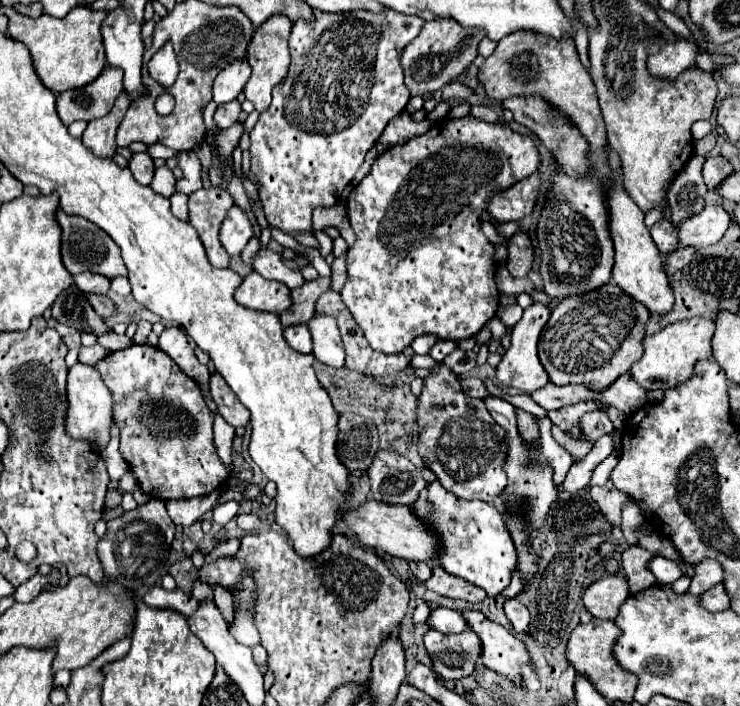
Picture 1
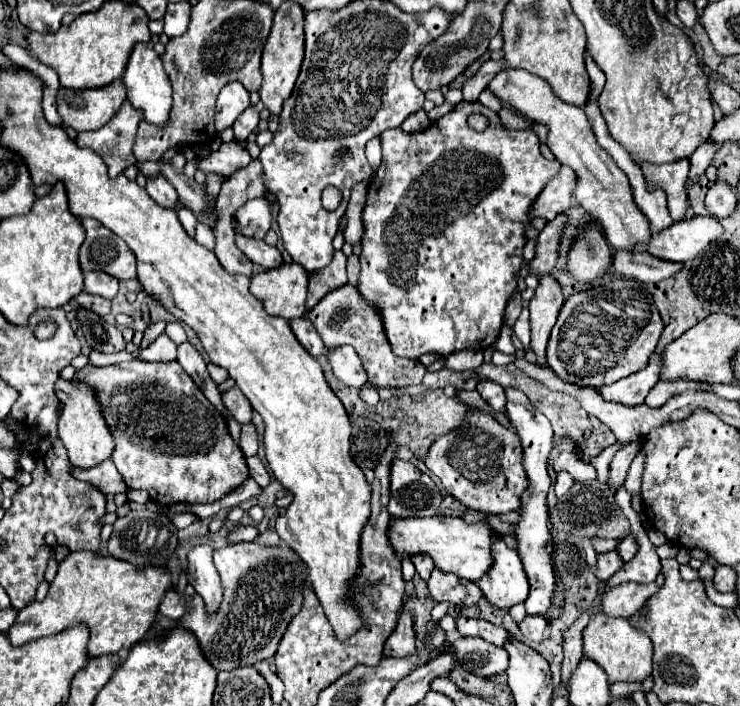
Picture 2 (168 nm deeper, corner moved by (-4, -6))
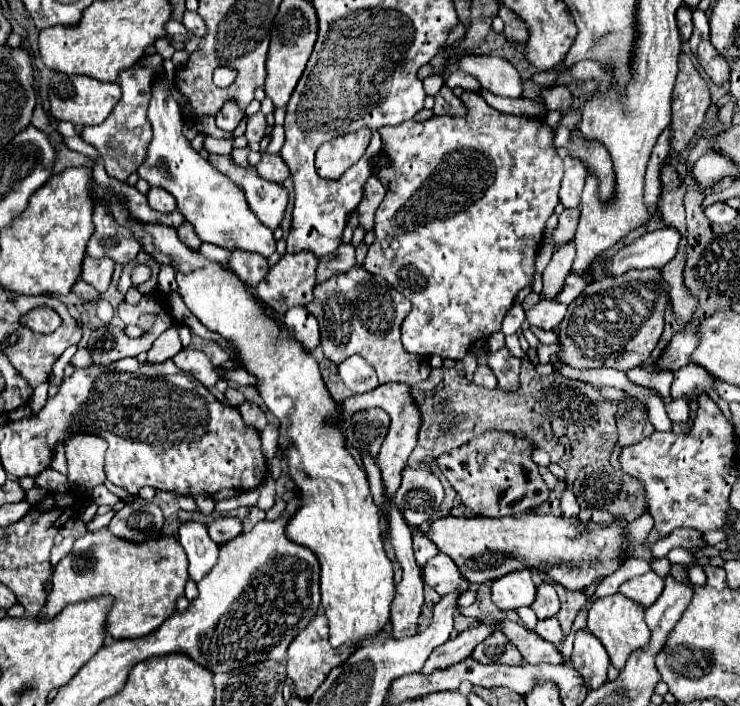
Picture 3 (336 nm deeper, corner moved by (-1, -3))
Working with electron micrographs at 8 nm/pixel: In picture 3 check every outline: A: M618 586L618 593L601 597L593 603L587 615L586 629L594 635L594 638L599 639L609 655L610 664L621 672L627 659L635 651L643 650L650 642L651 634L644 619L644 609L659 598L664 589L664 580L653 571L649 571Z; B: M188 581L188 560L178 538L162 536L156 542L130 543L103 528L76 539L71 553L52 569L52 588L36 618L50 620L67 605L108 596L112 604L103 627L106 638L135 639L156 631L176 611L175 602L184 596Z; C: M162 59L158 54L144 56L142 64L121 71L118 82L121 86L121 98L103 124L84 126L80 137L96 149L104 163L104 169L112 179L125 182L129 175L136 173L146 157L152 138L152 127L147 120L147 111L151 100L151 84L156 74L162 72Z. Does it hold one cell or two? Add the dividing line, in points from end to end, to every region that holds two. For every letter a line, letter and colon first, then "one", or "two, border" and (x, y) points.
A: two, border (618, 593), (634, 600), (644, 608)
B: one
C: one

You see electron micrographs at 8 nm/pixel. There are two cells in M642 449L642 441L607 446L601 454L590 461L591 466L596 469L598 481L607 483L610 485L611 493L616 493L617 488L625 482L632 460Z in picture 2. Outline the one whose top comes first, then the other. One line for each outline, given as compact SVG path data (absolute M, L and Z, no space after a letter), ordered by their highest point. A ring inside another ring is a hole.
M632 441L622 445L622 448L616 451L616 455L610 463L609 482L607 483L610 485L611 493L616 493L617 488L624 484L632 460L642 449L642 441Z
M614 443L612 446L607 446L607 448L602 450L601 454L591 459L590 463L596 469L598 481L609 482L610 463L614 459L616 451L620 450L620 448L622 448L622 445Z

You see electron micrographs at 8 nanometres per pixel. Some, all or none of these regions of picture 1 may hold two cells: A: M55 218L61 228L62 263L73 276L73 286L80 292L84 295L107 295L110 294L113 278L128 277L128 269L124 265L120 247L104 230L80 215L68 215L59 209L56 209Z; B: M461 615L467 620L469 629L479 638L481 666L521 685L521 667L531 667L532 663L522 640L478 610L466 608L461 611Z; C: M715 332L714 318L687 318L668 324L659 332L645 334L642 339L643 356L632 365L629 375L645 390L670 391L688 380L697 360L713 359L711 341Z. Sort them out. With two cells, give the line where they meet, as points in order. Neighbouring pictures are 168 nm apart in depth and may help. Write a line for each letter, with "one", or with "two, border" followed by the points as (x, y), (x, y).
A: two, border (73, 276), (82, 271), (92, 271), (105, 275), (110, 280)
B: one
C: one

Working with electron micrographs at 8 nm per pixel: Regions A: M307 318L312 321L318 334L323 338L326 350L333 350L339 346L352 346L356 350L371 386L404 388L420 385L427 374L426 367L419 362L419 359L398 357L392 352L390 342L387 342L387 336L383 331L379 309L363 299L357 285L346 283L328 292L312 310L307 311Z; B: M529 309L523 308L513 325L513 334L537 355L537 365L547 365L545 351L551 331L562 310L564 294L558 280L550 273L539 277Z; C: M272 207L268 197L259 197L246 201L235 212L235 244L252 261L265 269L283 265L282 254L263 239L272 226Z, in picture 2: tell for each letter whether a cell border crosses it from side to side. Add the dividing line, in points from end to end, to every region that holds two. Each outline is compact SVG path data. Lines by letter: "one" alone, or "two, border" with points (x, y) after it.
A: one
B: two, border (529, 309), (530, 339), (527, 345)
C: two, border (234, 224), (241, 233), (262, 239)

